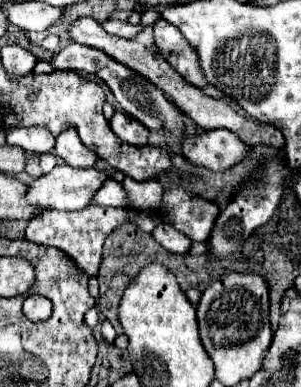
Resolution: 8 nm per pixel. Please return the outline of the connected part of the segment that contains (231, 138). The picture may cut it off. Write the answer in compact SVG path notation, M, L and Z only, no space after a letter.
M226 129L206 131L202 135L186 135L182 139L182 155L190 163L208 167L212 171L230 169L246 155L246 151L248 147L238 139L238 135Z

